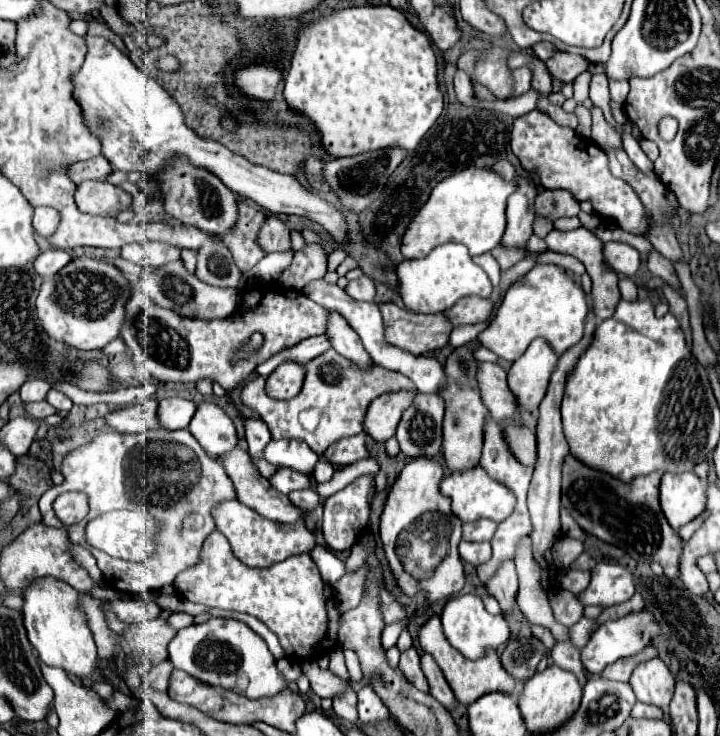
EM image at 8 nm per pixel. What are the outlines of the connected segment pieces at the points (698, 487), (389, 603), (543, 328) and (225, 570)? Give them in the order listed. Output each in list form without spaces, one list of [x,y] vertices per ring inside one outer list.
[[[684,472],[684,474],[664,474],[660,482],[660,508],[668,520],[668,524],[674,530],[680,530],[684,524],[692,522],[704,512],[704,484],[694,472]]]
[[[384,584],[380,586],[380,598],[382,598],[382,604],[380,604],[382,606],[382,616],[384,616],[386,624],[392,624],[392,622],[408,618],[408,614],[402,610],[402,606],[398,602],[394,602],[394,598],[386,592]]]
[[[538,264],[520,284],[506,292],[492,324],[478,334],[478,340],[480,346],[510,362],[520,358],[534,338],[544,338],[556,354],[564,354],[584,336],[586,314],[588,300],[580,284],[576,284],[560,266]]]
[[[214,530],[200,552],[200,560],[186,568],[182,576],[174,580],[174,588],[180,590],[180,594],[196,604],[204,604],[206,608],[218,608],[218,610],[228,610],[228,612],[244,612],[250,616],[256,616],[260,622],[264,622],[280,640],[282,648],[286,650],[288,656],[298,656],[298,658],[318,658],[332,650],[336,646],[336,634],[338,634],[338,624],[340,624],[340,610],[336,600],[332,598],[332,588],[320,578],[320,572],[312,558],[308,554],[298,554],[292,558],[286,558],[282,562],[276,562],[270,568],[248,568],[244,566],[230,550],[228,540],[224,534]]]

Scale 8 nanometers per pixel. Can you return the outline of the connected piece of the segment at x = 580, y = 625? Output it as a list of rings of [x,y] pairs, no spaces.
[[[580,618],[580,622],[576,622],[576,624],[570,628],[570,638],[572,638],[572,642],[574,642],[578,648],[584,648],[584,644],[588,642],[592,626],[594,626],[594,620]]]

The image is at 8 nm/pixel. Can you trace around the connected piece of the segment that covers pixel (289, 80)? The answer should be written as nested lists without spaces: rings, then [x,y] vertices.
[[[388,4],[343,8],[304,26],[284,82],[286,102],[292,110],[304,114],[316,124],[326,152],[334,158],[354,156],[394,144],[414,150],[444,108],[438,84],[438,62],[428,34],[414,28],[403,12]]]

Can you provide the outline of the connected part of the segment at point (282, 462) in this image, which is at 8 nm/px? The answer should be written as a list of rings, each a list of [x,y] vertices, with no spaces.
[[[272,440],[264,448],[264,458],[274,466],[288,466],[308,476],[318,462],[318,454],[312,452],[308,444],[300,440]]]

